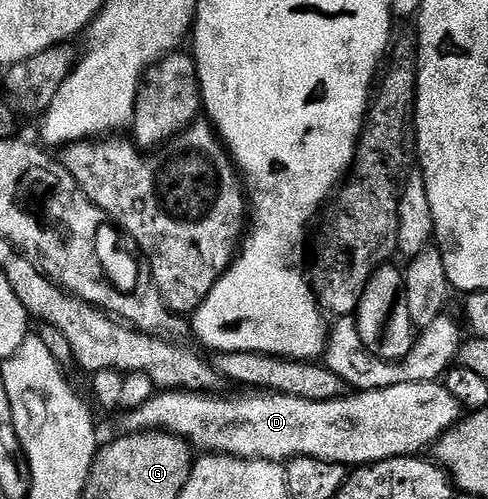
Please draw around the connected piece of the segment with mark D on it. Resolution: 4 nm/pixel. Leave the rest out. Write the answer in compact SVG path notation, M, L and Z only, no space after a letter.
M438 381L428 383L400 383L399 385L389 385L383 389L367 389L359 392L358 397L347 395L337 397L331 401L309 401L308 399L296 399L295 397L285 397L279 393L268 393L265 391L250 391L245 394L247 397L218 397L219 395L207 395L204 393L184 393L181 391L158 391L154 398L148 403L144 403L138 409L131 409L123 412L123 430L130 433L140 433L143 431L165 431L181 437L183 441L189 441L195 450L206 453L221 453L227 457L247 457L250 461L277 461L285 463L291 461L293 457L311 457L320 459L328 463L345 465L347 467L361 467L363 465L375 465L378 461L387 461L393 457L412 457L421 454L421 449L429 450L434 442L439 441L453 425L457 425L460 420L460 406L455 397L448 395L445 384Z

